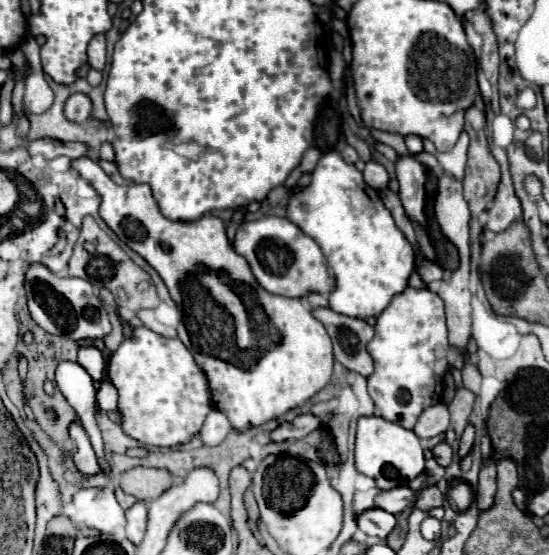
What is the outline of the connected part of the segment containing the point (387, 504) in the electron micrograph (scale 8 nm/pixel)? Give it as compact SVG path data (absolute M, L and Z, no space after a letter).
M398 487L398 489L390 489L390 491L380 491L376 497L376 507L398 515L402 511L406 511L416 499L416 493L410 487Z

